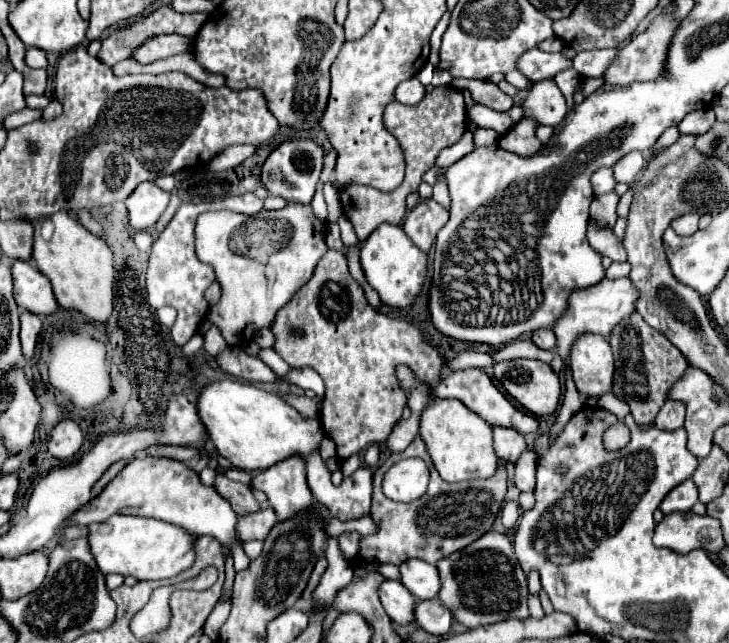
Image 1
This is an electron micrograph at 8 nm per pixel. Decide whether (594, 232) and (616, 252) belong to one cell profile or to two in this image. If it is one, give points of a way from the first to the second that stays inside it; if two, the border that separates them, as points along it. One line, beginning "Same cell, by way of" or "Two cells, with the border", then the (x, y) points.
Same cell, by way of (604, 242)

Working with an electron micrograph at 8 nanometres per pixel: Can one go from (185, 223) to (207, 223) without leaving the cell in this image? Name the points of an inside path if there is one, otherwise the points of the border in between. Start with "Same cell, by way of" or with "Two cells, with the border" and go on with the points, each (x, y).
Two cells, with the border (216, 282), (213, 267), (208, 263), (203, 263), (196, 254), (195, 227), (197, 219), (203, 213), (209, 211), (227, 210), (251, 216), (264, 209)

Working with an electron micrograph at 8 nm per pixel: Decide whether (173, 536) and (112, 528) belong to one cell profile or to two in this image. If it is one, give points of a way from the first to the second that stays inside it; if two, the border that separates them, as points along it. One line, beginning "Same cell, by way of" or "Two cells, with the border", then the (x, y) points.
Same cell, by way of (140, 536)

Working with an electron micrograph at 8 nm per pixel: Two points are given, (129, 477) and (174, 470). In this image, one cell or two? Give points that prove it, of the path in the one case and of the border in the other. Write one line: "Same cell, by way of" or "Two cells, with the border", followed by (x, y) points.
Same cell, by way of (152, 472)

